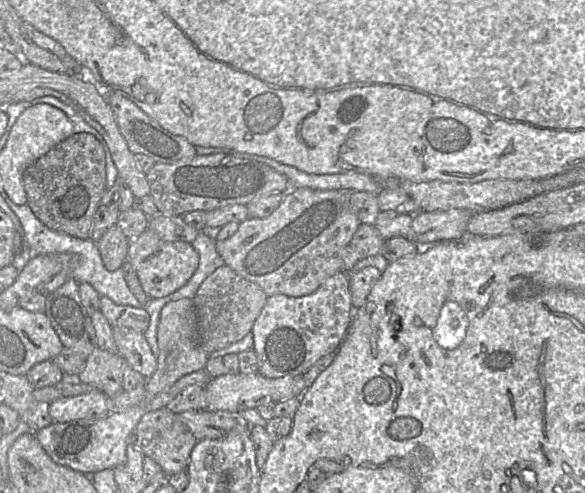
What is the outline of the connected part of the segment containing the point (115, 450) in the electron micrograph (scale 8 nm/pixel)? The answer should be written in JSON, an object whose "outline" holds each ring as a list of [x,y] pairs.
{"outline":[[[138,405],[122,412],[108,413],[99,419],[53,422],[33,433],[55,463],[81,473],[95,473],[108,468],[114,469],[126,462],[128,438],[134,434],[137,424],[146,412],[143,405]]]}

